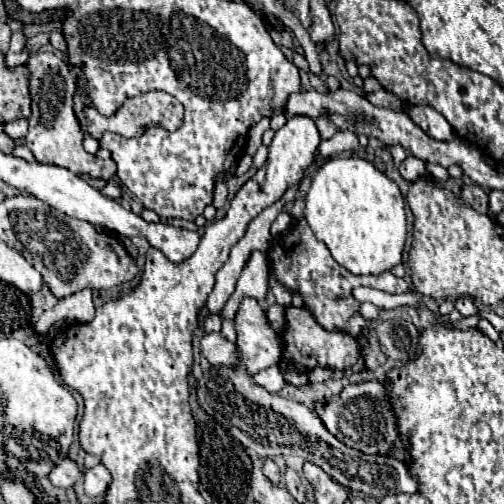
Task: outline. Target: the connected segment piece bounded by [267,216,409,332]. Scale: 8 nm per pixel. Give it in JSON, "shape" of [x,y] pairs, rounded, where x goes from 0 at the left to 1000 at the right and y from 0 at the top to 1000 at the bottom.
{"shape":[[[605,429],[585,437],[585,448],[577,448],[565,468],[554,464],[538,476],[538,488],[530,496],[530,516],[534,516],[534,544],[565,575],[573,575],[577,583],[593,583],[601,591],[605,607],[617,611],[617,623],[625,627],[625,635],[657,659],[681,655],[685,639],[696,627],[712,623],[716,599],[704,595],[700,571],[720,563],[720,567],[760,575],[772,583],[804,583],[812,575],[812,563],[800,552],[780,548],[776,540],[760,540],[748,548],[704,548],[704,544],[688,540],[681,528],[673,528],[661,516],[653,492],[637,476],[625,472]]]}

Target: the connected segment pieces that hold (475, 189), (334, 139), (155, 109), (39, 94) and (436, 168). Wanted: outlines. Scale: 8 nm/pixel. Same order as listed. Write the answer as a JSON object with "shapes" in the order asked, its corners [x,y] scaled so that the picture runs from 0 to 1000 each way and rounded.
{"shapes":[[[[931,365],[931,369],[919,369],[915,381],[919,381],[923,401],[927,401],[938,417],[946,417],[950,425],[974,425],[966,377],[958,377],[958,373],[946,369],[946,365]]],[[[669,258],[665,270],[657,270],[653,278],[641,278],[637,290],[631,292],[631,304],[641,306],[645,313],[669,306],[669,302],[685,302],[685,298],[704,298],[712,290],[708,270],[692,258]]],[[[292,183],[292,187],[268,190],[268,194],[252,194],[248,206],[218,232],[200,230],[185,210],[169,210],[165,226],[173,238],[173,262],[185,274],[200,274],[200,266],[210,260],[264,274],[264,270],[276,270],[284,250],[292,250],[292,246],[323,246],[331,258],[351,258],[363,238],[363,210],[331,183]]],[[[69,103],[54,119],[58,135],[58,175],[65,194],[65,226],[58,234],[58,262],[50,270],[50,290],[65,302],[69,317],[81,325],[105,325],[133,333],[153,349],[200,353],[200,333],[185,306],[165,298],[165,262],[145,226],[145,183],[149,183],[149,143],[141,131],[109,103]]],[[[847,325],[847,345],[851,345],[859,357],[867,357],[867,361],[887,361],[887,357],[891,357],[887,337],[883,337],[879,329],[871,329],[871,325]]]]}

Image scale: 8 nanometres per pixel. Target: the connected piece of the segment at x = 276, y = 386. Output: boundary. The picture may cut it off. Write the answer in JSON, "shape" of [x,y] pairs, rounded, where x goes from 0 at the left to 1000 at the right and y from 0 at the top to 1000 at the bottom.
{"shape":[[[538,726],[538,730],[526,730],[526,734],[510,738],[510,742],[502,746],[502,762],[522,766],[530,778],[554,778],[554,774],[562,770],[565,754],[562,754],[554,730],[550,730],[550,726]]]}

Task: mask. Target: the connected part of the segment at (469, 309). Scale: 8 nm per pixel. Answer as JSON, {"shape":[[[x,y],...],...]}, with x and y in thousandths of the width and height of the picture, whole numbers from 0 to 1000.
{"shape":[[[907,591],[903,595],[903,615],[915,619],[919,627],[938,627],[946,619],[946,607],[938,603],[935,591]]]}

